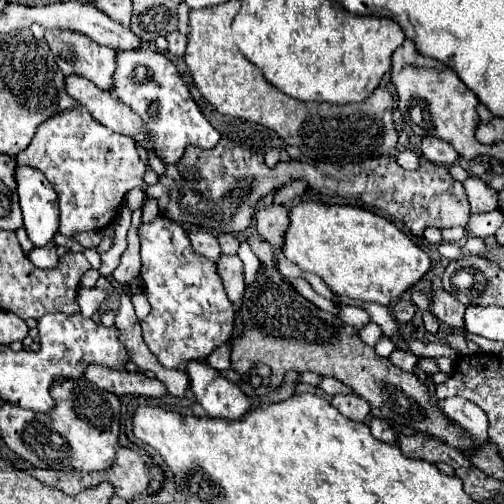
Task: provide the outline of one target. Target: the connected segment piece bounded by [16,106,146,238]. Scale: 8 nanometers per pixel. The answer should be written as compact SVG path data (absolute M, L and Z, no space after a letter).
M84 106L60 112L60 116L52 116L48 118L48 122L40 124L30 146L24 152L20 152L16 160L20 166L40 170L56 190L60 204L60 234L66 238L72 238L74 234L86 230L104 230L114 222L126 192L130 192L136 186L144 188L142 176L146 172L146 164L140 160L136 152L136 144L132 144L132 140L128 140L126 136L120 136L110 128L104 128L100 122L92 118L92 114Z

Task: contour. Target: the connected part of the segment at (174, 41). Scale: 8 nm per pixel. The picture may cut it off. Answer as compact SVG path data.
M178 30L168 34L166 36L168 40L168 54L172 54L174 58L182 58L184 56L184 50L186 50L186 44L188 44L188 38L182 36Z

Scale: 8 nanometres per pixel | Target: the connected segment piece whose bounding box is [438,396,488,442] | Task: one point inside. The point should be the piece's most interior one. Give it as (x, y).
(471, 418)

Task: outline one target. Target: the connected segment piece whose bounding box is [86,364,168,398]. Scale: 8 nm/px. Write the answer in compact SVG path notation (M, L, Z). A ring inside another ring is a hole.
M88 366L86 378L96 384L98 388L118 394L118 396L146 396L146 398L162 398L168 394L166 386L156 378L146 378L142 374L132 372L112 372L112 368L100 368L100 366Z

